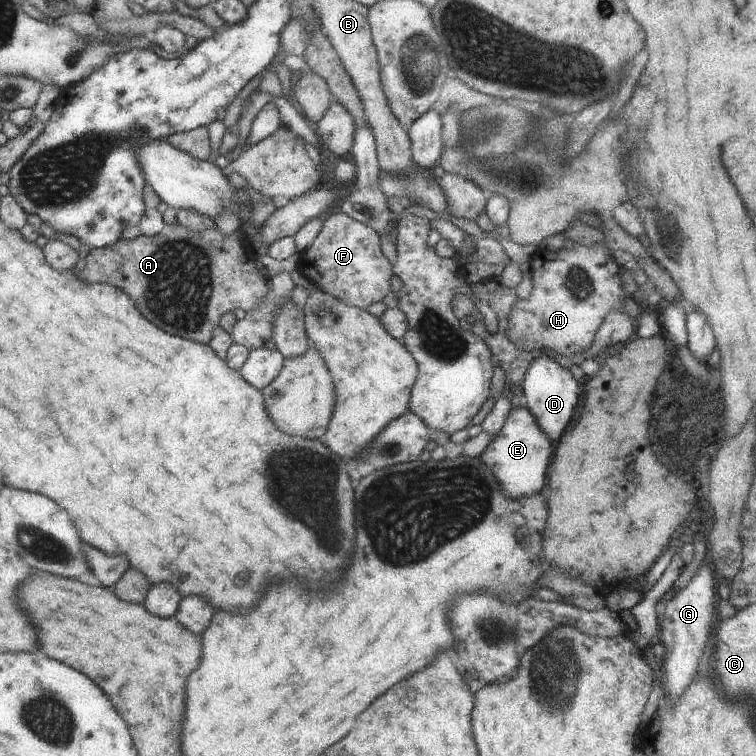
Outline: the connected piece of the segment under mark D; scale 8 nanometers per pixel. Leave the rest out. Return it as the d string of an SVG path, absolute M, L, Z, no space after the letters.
M540 353L540 356L529 364L521 383L525 408L533 416L533 420L537 421L539 430L549 438L549 442L557 440L561 432L574 421L581 402L581 387L568 370L546 357L545 353Z

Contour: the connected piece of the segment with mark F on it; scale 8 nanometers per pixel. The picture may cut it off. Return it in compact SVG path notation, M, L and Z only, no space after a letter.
M345 213L324 218L322 228L309 248L299 256L296 269L321 293L359 308L385 300L391 294L390 280L396 275L393 264L381 252L380 233Z

